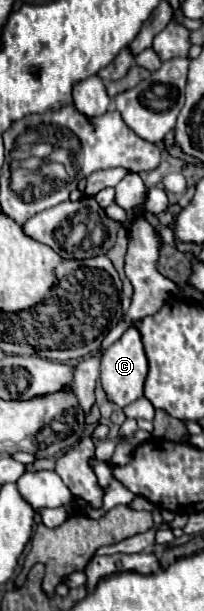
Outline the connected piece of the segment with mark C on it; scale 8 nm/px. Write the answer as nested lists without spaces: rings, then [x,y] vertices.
[[[129,328],[101,358],[103,390],[113,404],[117,404],[119,408],[125,408],[127,404],[131,404],[143,396],[145,374],[147,374],[147,358],[145,358],[145,350],[141,344],[141,334],[137,328]]]

